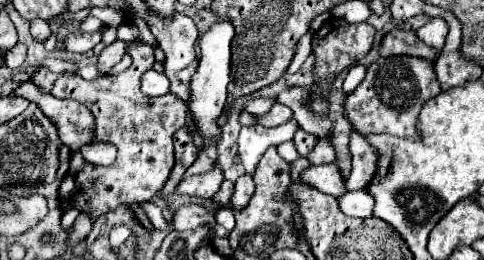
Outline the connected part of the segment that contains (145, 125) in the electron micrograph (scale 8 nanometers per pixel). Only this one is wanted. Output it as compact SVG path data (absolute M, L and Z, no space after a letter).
M130 43L127 53L133 58L129 69L117 75L101 75L93 81L85 81L75 73L63 73L51 91L59 99L75 99L83 103L95 117L95 141L109 141L119 151L113 167L95 167L93 163L87 163L75 177L77 191L73 193L73 201L83 213L91 213L93 217L105 215L117 205L129 207L135 201L149 201L163 189L175 163L173 133L189 119L187 107L177 95L167 93L148 97L141 93L141 75L155 63L153 48L145 43Z

